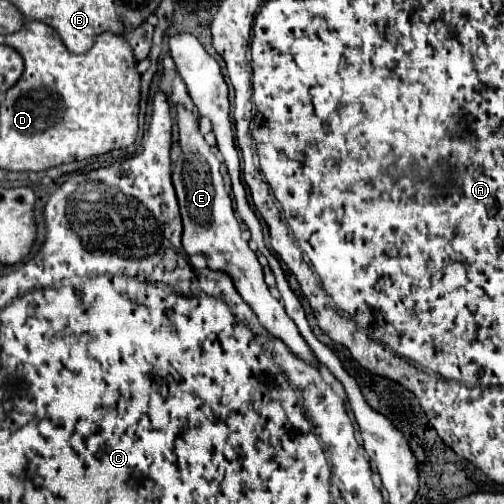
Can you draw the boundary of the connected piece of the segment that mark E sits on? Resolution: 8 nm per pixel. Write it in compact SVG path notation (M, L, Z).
M182 104L176 106L176 112L178 112L178 134L180 134L178 144L182 148L182 158L178 158L174 162L172 184L176 188L176 196L178 196L178 204L180 204L180 212L182 212L182 222L184 222L182 246L186 250L186 254L188 256L204 254L208 260L208 268L228 272L234 280L238 294L254 310L260 324L270 334L280 338L298 358L302 358L306 362L314 362L312 350L306 346L304 338L298 334L298 328L284 312L284 306L270 294L256 254L250 250L248 242L242 240L240 222L236 220L234 210L232 210L232 200L230 200L228 192L224 190L220 162L212 154L210 146L204 142L200 130L198 130L194 112L186 110Z

